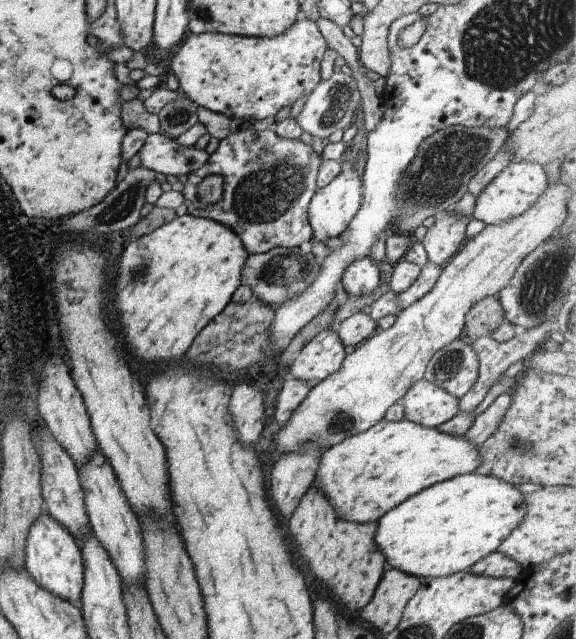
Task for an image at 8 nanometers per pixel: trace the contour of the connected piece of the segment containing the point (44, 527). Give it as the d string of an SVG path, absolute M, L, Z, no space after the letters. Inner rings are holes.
M46 510L32 522L28 528L25 544L24 567L28 570L32 580L44 590L60 596L62 600L78 600L82 596L84 586L84 563L79 544L74 536L54 520Z

